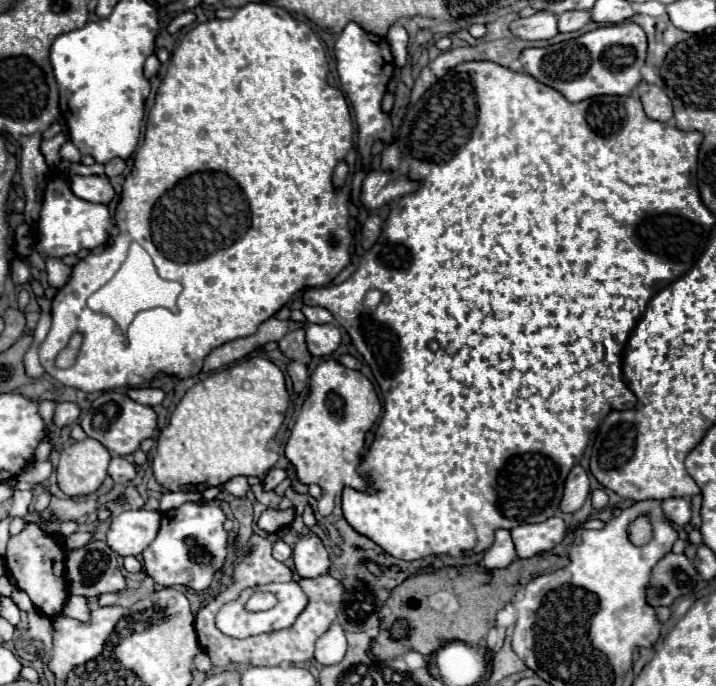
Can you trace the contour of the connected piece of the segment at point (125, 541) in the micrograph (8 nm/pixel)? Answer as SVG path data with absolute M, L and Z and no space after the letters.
M122 511L116 519L112 519L108 529L108 545L120 557L136 557L140 555L156 537L160 527L158 511Z

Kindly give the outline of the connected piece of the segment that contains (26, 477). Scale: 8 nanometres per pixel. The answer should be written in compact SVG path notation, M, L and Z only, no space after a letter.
M50 459L45 462L34 462L32 465L28 464L24 468L24 471L18 476L18 480L32 484L41 484L51 475L52 471Z

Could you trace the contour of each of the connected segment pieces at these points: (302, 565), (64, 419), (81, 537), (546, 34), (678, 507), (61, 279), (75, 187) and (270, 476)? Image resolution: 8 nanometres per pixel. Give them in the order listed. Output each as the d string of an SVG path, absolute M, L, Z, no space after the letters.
M312 533L298 539L292 559L294 559L296 573L302 575L304 579L316 579L328 575L332 567L328 551L324 549L322 541Z
M70 401L68 403L58 403L56 413L54 413L56 425L66 427L66 425L78 421L78 417L80 417L80 407L76 403L70 403Z
M76 531L76 533L72 533L72 535L66 537L68 549L80 549L80 547L84 547L88 541L90 541L90 533L80 533L80 531Z
M540 11L532 17L526 17L526 19L516 19L512 25L510 25L510 31L520 37L520 39L528 39L528 41L534 41L534 39L552 39L556 37L560 31L558 31L558 15L550 13L550 11Z
M666 499L662 503L662 509L666 513L666 517L674 523L674 525L688 525L692 519L692 511L690 511L690 501L688 499Z
M46 257L46 273L48 273L48 283L56 289L64 287L70 279L70 273L72 273L72 267L64 265L60 259L54 259L54 257Z
M70 175L70 189L76 197L90 203L108 203L114 197L114 189L106 175Z
M270 469L270 471L266 473L266 477L262 479L262 489L264 489L264 491L272 491L272 489L276 489L284 479L286 479L286 471L282 471L282 469Z

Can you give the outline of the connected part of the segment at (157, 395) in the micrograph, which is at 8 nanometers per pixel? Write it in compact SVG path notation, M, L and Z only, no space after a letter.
M132 387L126 391L126 395L142 405L158 405L164 399L164 391L156 389L156 387Z

